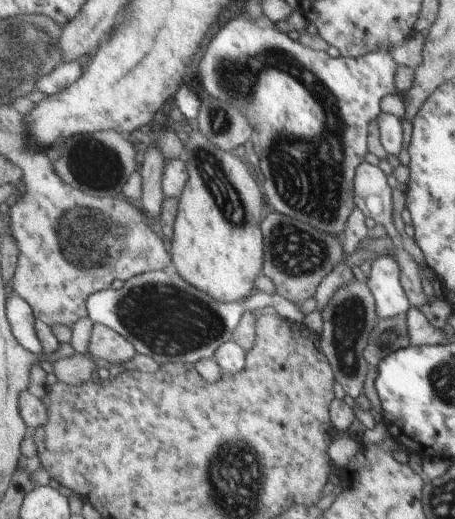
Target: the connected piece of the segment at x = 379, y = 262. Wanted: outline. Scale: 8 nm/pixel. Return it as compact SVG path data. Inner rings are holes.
M382 253L370 262L370 292L378 319L392 318L409 310L408 296L400 283L399 264L394 255Z

